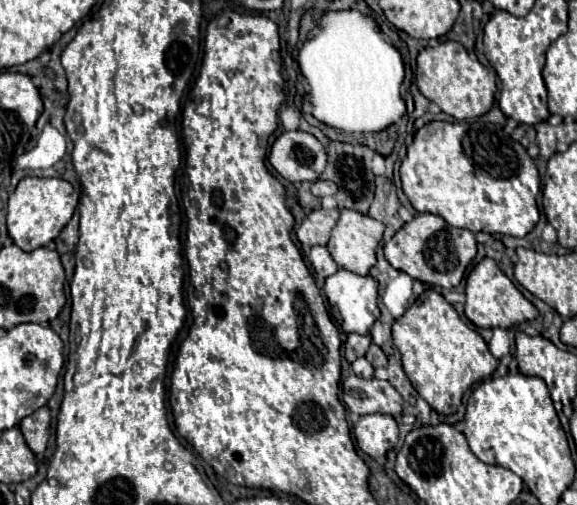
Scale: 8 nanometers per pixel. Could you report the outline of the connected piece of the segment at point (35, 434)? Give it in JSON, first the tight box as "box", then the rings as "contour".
{"box":[19,407,51,455],"contour":[[[47,407],[37,409],[35,413],[31,413],[29,417],[25,417],[19,423],[19,429],[25,437],[27,447],[35,453],[35,455],[43,455],[45,447],[47,447],[47,439],[49,439],[49,423],[51,423],[51,415]]]}

